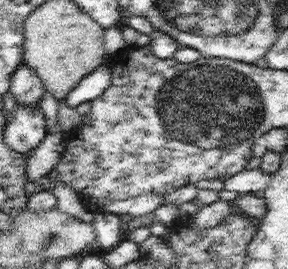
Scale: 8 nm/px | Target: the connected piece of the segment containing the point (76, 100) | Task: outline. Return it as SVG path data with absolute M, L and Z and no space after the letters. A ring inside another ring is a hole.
M105 64L96 72L88 75L74 91L70 92L65 102L72 107L78 107L102 97L113 83L113 69L110 67L111 65Z

